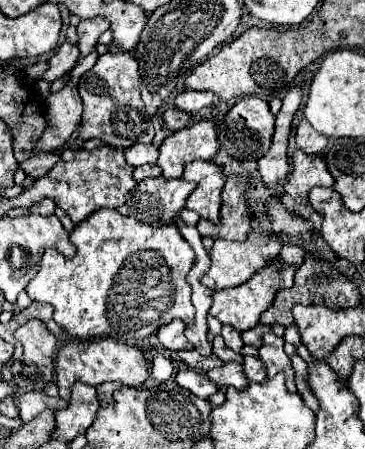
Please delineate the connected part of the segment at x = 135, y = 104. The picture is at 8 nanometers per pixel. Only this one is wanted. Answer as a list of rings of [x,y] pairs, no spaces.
[[[106,52],[104,56],[100,56],[94,68],[80,78],[78,90],[84,100],[78,140],[84,142],[98,138],[114,148],[130,148],[136,142],[152,142],[154,126],[148,112],[144,112],[144,102],[140,98],[138,64],[128,52]]]

